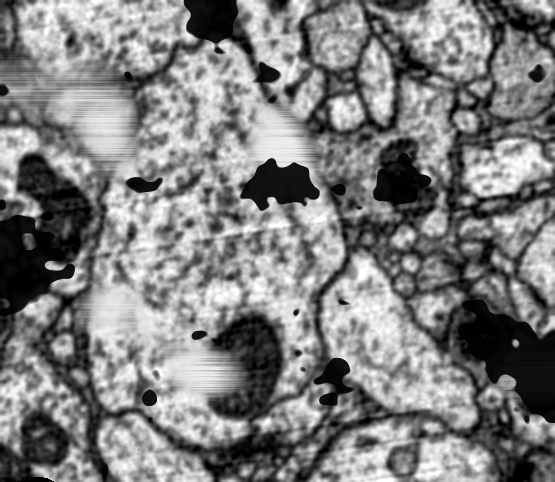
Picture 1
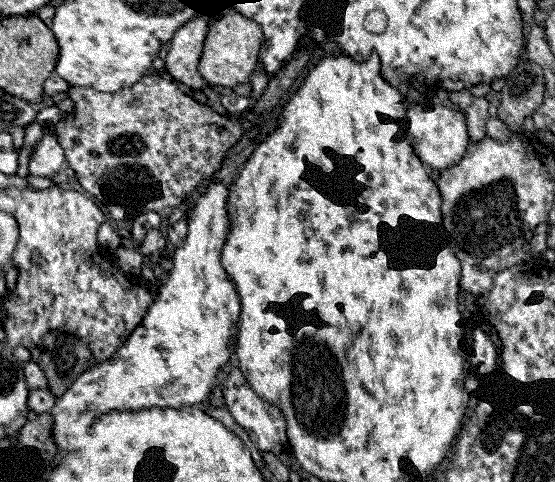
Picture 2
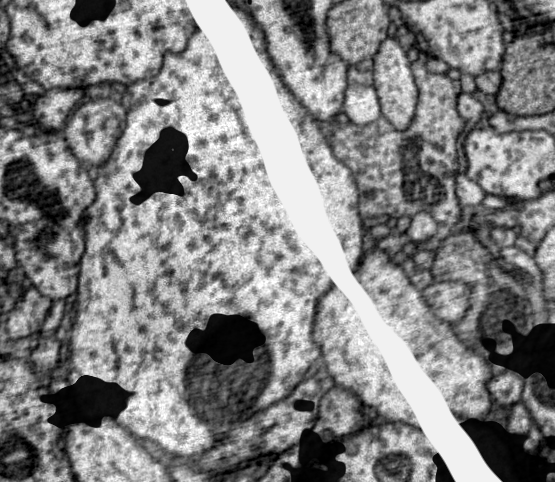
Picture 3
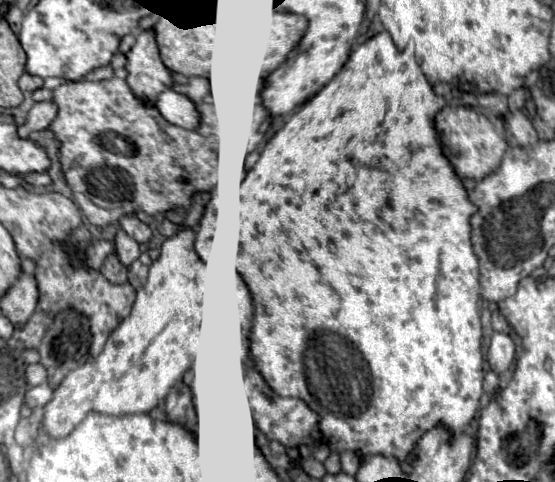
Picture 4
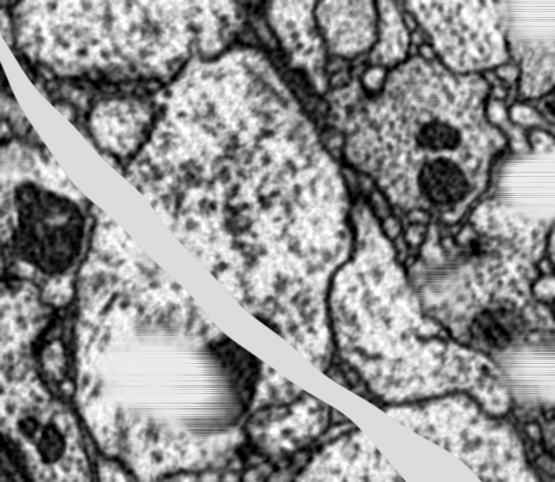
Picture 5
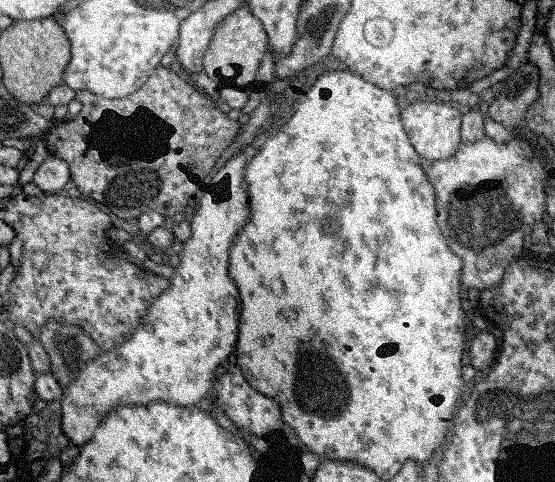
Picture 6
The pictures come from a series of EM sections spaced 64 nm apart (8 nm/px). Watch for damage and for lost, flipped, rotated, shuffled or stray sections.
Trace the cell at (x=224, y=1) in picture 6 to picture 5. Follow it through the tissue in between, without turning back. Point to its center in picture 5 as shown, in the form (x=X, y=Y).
(x=392, y=47)

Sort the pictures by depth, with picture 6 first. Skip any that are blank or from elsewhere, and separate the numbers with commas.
6, 2, 5, 4, 1, 3

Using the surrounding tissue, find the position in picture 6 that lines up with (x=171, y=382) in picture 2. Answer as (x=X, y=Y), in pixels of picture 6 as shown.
(x=170, y=380)

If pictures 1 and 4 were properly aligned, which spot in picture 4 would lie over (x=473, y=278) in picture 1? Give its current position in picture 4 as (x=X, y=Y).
(x=74, y=274)

